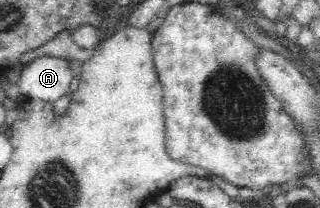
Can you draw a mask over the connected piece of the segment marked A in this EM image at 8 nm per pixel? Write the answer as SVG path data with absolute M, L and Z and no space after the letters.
M39 57L23 67L18 86L31 100L53 104L70 91L73 77L70 63L59 57Z

